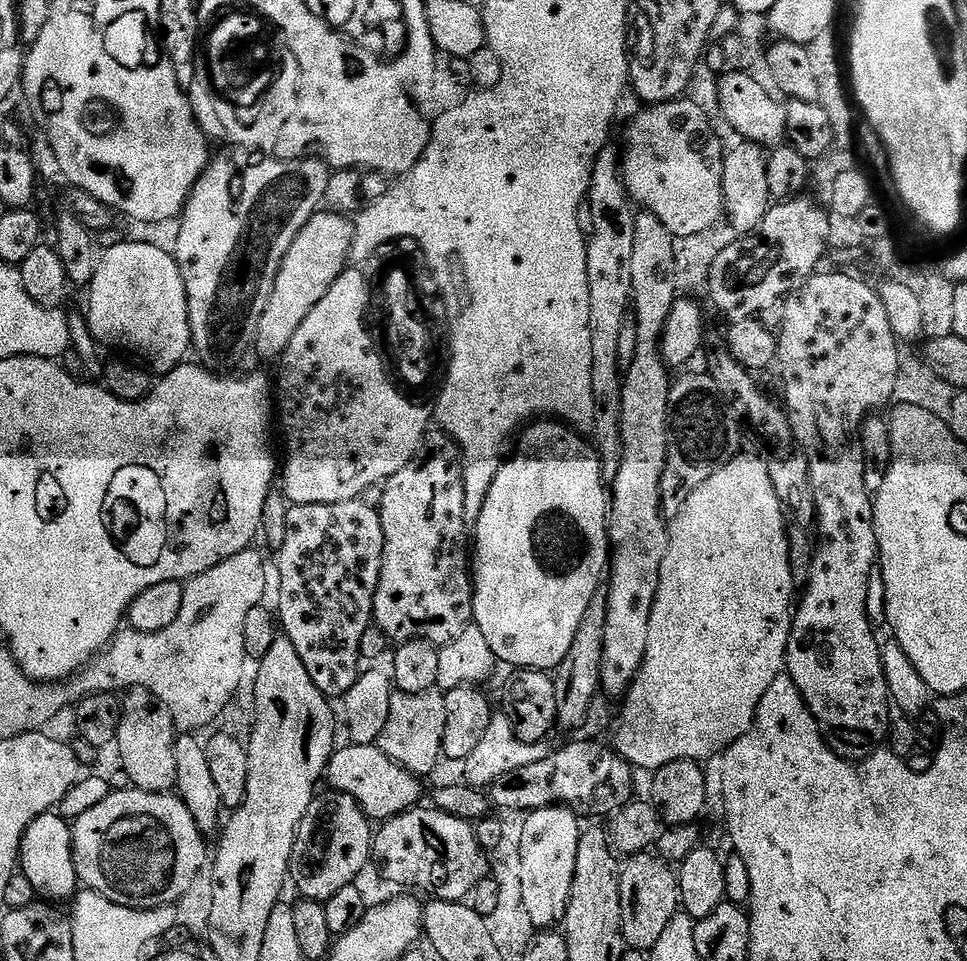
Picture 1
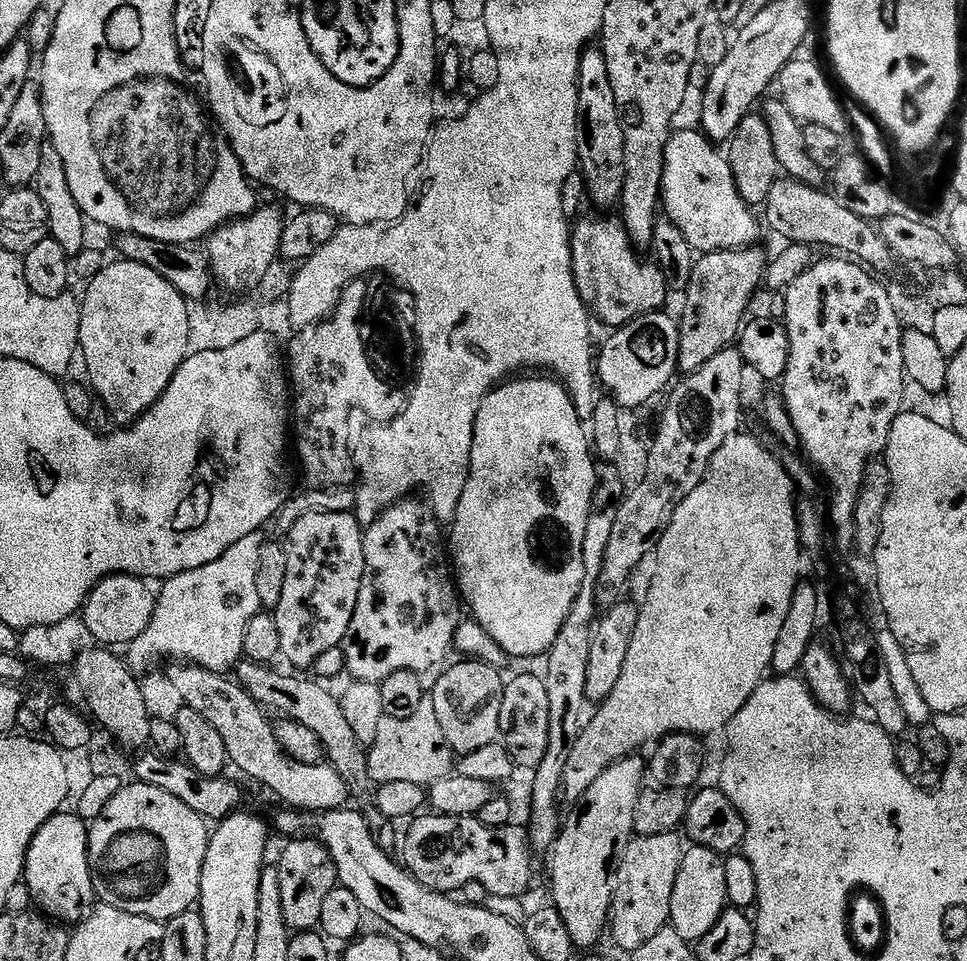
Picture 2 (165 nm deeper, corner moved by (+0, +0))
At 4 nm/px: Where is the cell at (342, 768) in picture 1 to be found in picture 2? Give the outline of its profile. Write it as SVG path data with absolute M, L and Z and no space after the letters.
M172 662L167 668L166 677L181 694L184 707L198 710L218 730L222 742L226 742L229 761L237 764L250 779L265 784L284 803L281 805L319 814L333 812L349 803L348 784L335 766L327 762L307 764L289 756L276 741L276 729L273 721L264 717L265 709L235 679L227 680L225 673L211 672L191 662Z

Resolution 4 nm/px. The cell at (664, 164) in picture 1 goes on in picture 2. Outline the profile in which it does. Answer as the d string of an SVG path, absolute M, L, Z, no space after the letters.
M695 127L684 128L681 130L673 131L671 138L668 139L668 145L664 151L664 190L662 193L662 212L667 219L672 220L674 226L681 230L682 234L686 236L686 242L689 246L693 248L697 253L703 254L706 252L721 252L722 250L730 250L731 248L746 248L757 243L756 240L760 236L760 224L761 221L758 219L756 221L756 216L753 209L747 204L747 202L740 196L740 191L738 186L734 182L734 174L732 173L732 168L728 164L727 155L723 151L720 152L715 143L709 140L707 136L704 135L703 131L697 130Z

